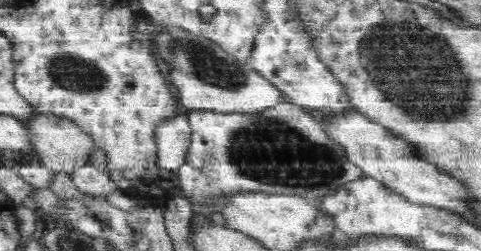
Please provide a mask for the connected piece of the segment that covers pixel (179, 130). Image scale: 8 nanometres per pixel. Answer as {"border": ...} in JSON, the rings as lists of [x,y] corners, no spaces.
{"border":[[[187,113],[162,124],[156,132],[156,137],[160,169],[176,171],[187,164],[188,150],[192,144],[192,127]]]}

